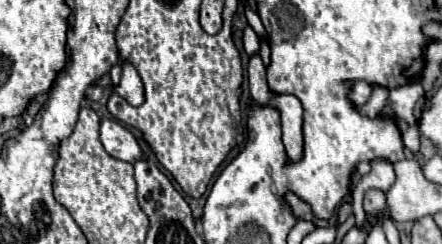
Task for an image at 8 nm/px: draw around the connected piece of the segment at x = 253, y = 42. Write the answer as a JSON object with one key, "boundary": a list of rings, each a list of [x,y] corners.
{"boundary":[[[247,24],[245,30],[243,30],[243,46],[245,46],[245,52],[247,52],[249,56],[253,56],[253,54],[259,52],[259,38],[257,38],[257,34],[251,30],[249,24]]]}

